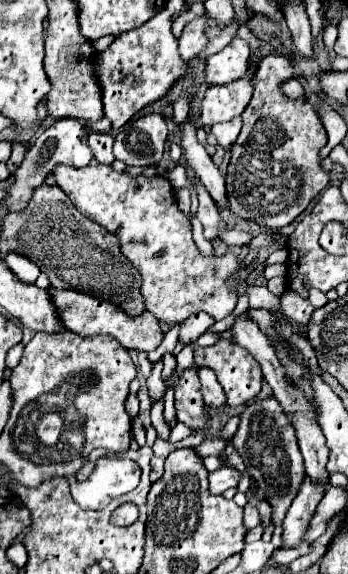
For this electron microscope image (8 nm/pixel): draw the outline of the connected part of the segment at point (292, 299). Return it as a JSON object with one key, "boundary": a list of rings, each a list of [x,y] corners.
{"boundary":[[[287,288],[281,294],[281,310],[287,318],[299,322],[299,324],[307,324],[313,312],[313,306],[307,302],[307,298],[303,298],[301,294],[297,294],[295,290]]]}

